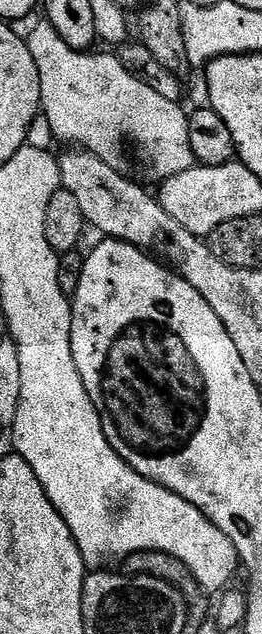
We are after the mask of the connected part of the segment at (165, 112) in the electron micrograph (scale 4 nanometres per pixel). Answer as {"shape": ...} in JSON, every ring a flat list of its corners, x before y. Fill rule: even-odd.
{"shape":[[42,21,27,42,41,78,41,110,51,121,54,140,62,139,69,143,65,145,90,151,120,168,125,142,134,139,142,157,161,181,187,173,197,163,187,133,186,108,155,93,137,75,128,72,116,54,93,55,92,50,71,49,48,21]]}

